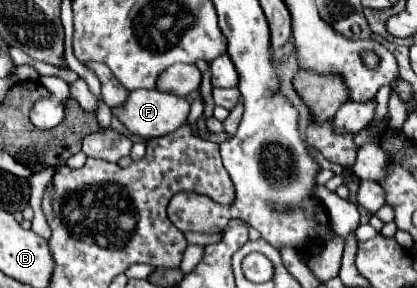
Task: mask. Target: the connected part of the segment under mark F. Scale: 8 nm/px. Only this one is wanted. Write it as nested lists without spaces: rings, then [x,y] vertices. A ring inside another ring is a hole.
[[[137,89],[129,93],[129,99],[123,107],[113,109],[113,115],[121,119],[121,123],[133,133],[139,135],[143,139],[153,139],[153,137],[161,137],[161,135],[169,135],[173,131],[177,131],[189,115],[189,101],[183,97],[175,97],[171,93],[163,93],[157,89]]]

